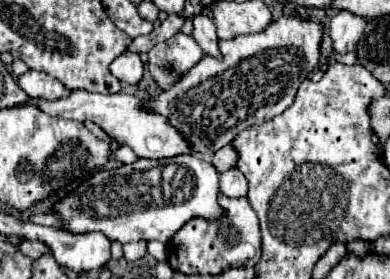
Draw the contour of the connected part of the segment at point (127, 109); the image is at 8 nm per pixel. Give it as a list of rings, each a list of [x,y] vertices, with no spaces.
[[[77,89],[77,91],[71,91],[69,97],[61,97],[59,101],[29,99],[23,105],[33,105],[51,117],[63,117],[63,119],[75,119],[75,121],[89,119],[97,123],[105,133],[109,133],[115,141],[127,143],[137,153],[137,157],[143,157],[143,159],[167,159],[181,153],[189,153],[189,147],[183,141],[183,137],[177,133],[177,129],[173,129],[165,117],[143,111],[141,99],[135,95],[127,95],[127,93],[101,95],[101,93],[87,93],[83,89]]]

